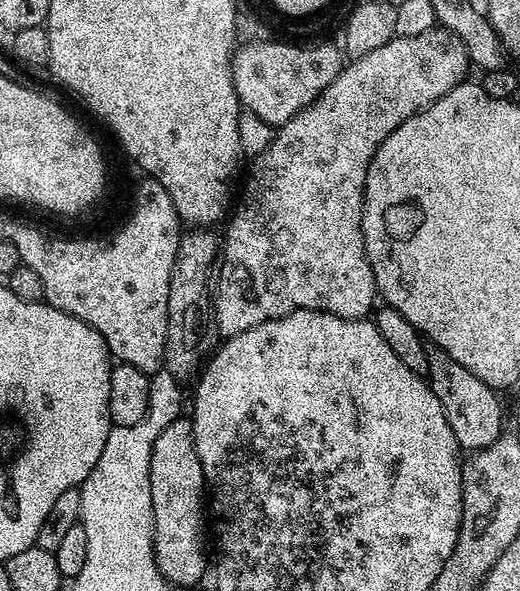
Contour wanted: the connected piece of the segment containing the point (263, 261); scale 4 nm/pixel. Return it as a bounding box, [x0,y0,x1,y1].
[214,28,472,338]

